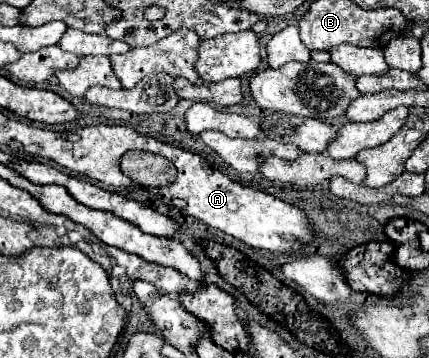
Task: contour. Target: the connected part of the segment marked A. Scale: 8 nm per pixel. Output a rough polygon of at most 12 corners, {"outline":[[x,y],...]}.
{"outline":[[117,127],[129,149],[169,159],[151,189],[251,247],[293,254],[313,241],[301,209],[231,181],[195,153]]}

